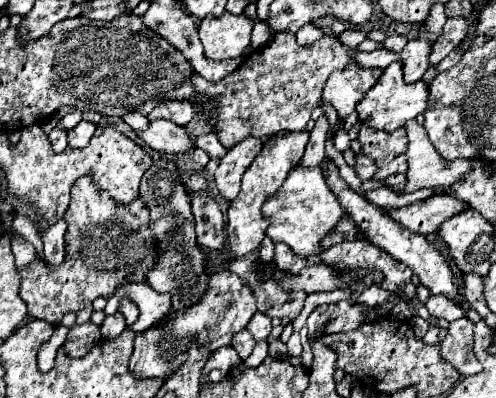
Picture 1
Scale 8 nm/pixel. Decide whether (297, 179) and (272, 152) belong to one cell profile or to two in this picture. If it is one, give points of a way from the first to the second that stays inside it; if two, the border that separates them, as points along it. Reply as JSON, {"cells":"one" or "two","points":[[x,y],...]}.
{"cells":"two","points":[[266,237],[266,228],[269,220],[262,216],[262,206],[268,198],[271,198],[278,192],[280,186],[286,181],[288,174],[299,165]]}

